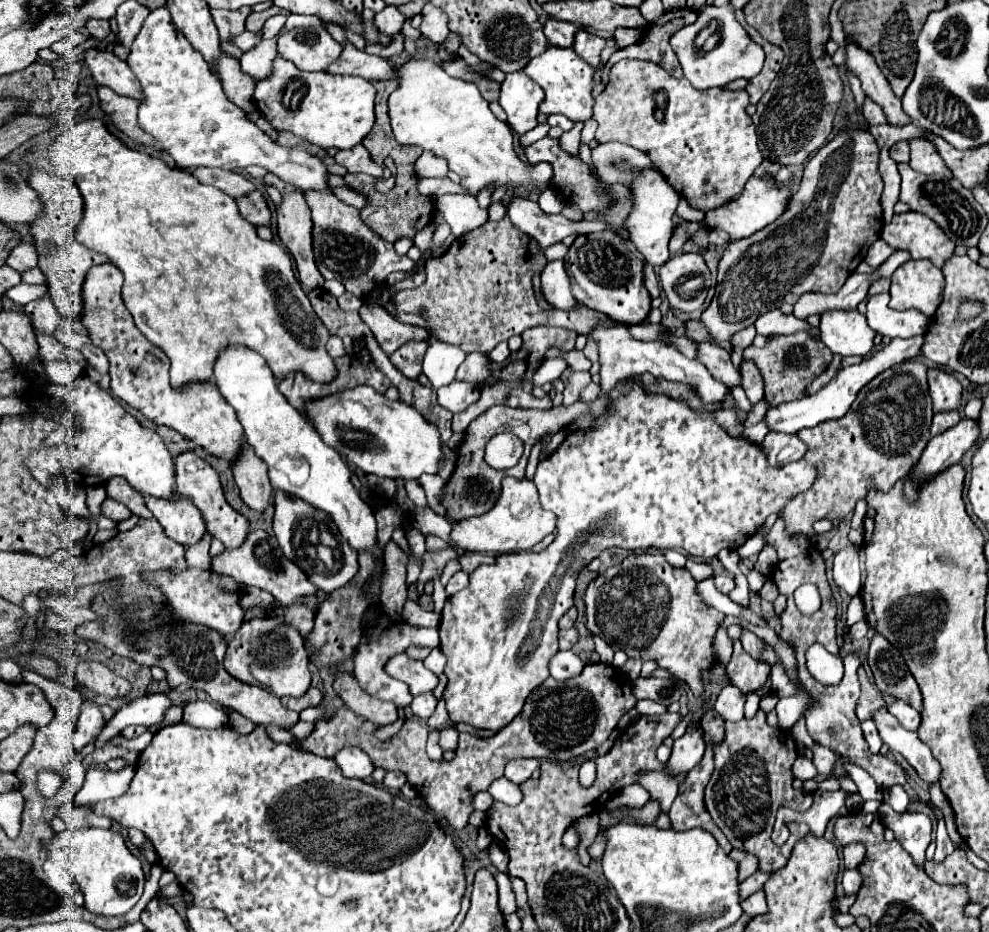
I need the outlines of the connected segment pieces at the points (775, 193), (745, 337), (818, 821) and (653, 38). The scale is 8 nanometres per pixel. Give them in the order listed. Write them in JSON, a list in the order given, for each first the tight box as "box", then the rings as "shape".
[{"box":[672,177,792,239],"shape":[[[750,177],[748,183],[746,183],[746,189],[744,193],[734,199],[732,203],[720,207],[720,209],[714,209],[714,211],[708,211],[706,213],[706,219],[702,223],[682,223],[678,225],[676,231],[680,231],[680,227],[686,227],[682,229],[680,233],[674,231],[674,237],[672,239],[686,239],[690,233],[694,233],[698,227],[710,227],[710,229],[724,229],[730,239],[744,239],[744,237],[750,237],[754,235],[756,231],[764,229],[766,225],[774,223],[784,211],[786,211],[786,205],[790,203],[792,199],[792,193],[790,189],[778,185],[778,183],[772,183],[772,181],[766,181],[766,179],[758,179],[758,177]]]},{"box":[730,325,756,367],"shape":[[[750,325],[750,327],[742,329],[742,331],[738,331],[736,335],[732,335],[732,339],[730,339],[730,343],[732,343],[732,363],[734,363],[736,367],[740,367],[742,351],[744,351],[746,347],[752,345],[754,337],[756,337],[756,329],[754,329],[754,325]]]},{"box":[772,789,848,845],"shape":[[[839,789],[837,791],[821,791],[818,790],[813,793],[813,804],[808,811],[800,813],[800,811],[794,811],[794,809],[778,809],[778,815],[776,815],[776,823],[774,823],[774,833],[772,833],[772,841],[776,845],[782,845],[786,839],[788,839],[788,827],[786,823],[788,821],[794,821],[794,823],[806,823],[810,825],[810,831],[816,835],[816,837],[822,837],[824,831],[826,831],[826,825],[841,807],[845,805],[845,800],[848,797],[848,793]]]},{"box":[592,9,698,98],"shape":[[[690,9],[668,11],[668,13],[664,13],[656,23],[652,23],[652,25],[648,25],[648,27],[644,29],[644,33],[642,33],[642,37],[640,37],[638,43],[628,45],[628,47],[622,47],[621,49],[618,49],[616,53],[612,54],[603,68],[601,83],[594,87],[592,96],[596,98],[602,93],[609,80],[610,68],[616,62],[620,61],[620,59],[642,59],[642,61],[650,61],[650,63],[656,63],[656,65],[660,65],[662,69],[666,69],[670,75],[674,75],[674,77],[682,77],[682,69],[678,67],[678,57],[676,57],[676,53],[672,53],[672,47],[670,47],[670,37],[672,37],[676,31],[680,31],[684,25],[694,23],[696,19],[698,19],[698,13],[696,13],[696,11],[690,11]]]}]

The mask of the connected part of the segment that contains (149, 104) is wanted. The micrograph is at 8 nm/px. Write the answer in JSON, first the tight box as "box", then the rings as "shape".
{"box":[128,7,332,191],"shape":[[[158,7],[146,17],[132,43],[128,65],[146,93],[146,101],[138,109],[140,127],[160,141],[166,153],[174,159],[174,169],[188,171],[192,167],[218,167],[236,171],[260,165],[302,191],[332,191],[328,185],[328,169],[322,159],[304,149],[278,145],[226,97],[220,79],[174,27],[166,7]]]}

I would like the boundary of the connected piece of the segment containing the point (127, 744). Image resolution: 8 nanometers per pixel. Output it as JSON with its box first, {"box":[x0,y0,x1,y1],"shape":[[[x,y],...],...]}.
{"box":[112,731,153,751],"shape":[[[148,731],[144,732],[144,735],[140,735],[140,737],[136,737],[136,739],[124,739],[124,737],[114,737],[112,739],[112,743],[118,743],[120,747],[124,747],[124,749],[130,749],[130,751],[142,751],[148,743],[150,743],[150,739],[152,739],[153,734],[148,733]]]}

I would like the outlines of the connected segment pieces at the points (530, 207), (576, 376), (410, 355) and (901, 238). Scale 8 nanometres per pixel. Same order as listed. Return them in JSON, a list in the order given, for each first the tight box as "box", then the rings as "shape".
[{"box":[508,195,608,249],"shape":[[[512,195],[508,205],[508,217],[514,225],[518,225],[524,233],[530,233],[530,237],[538,239],[538,245],[548,249],[550,245],[562,241],[564,237],[572,233],[594,233],[594,231],[606,231],[608,227],[600,221],[570,221],[564,215],[546,215],[538,203]]]},{"box":[564,371,590,405],"shape":[[[584,371],[584,373],[572,373],[568,383],[566,383],[566,387],[564,387],[564,405],[572,405],[578,399],[580,391],[588,383],[590,383],[590,373],[588,371]]]},{"box":[390,343,428,379],"shape":[[[406,343],[396,353],[390,355],[390,361],[410,379],[418,379],[422,373],[422,359],[428,343]]]},{"box":[880,211,954,267],"shape":[[[910,211],[910,213],[896,213],[892,217],[890,223],[884,223],[880,237],[892,245],[894,249],[902,249],[908,251],[912,255],[912,259],[928,259],[932,261],[936,267],[944,267],[944,263],[954,255],[954,241],[950,241],[950,237],[944,235],[944,231],[926,215]]]}]

